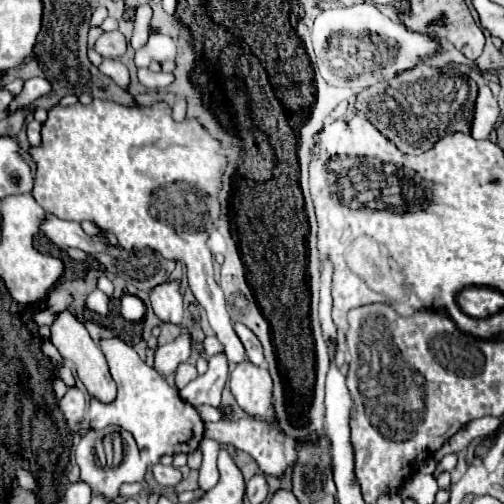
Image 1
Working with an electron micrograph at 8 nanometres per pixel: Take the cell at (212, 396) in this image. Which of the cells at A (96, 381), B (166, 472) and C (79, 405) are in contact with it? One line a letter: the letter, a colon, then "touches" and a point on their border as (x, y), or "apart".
A: apart
B: apart
C: apart

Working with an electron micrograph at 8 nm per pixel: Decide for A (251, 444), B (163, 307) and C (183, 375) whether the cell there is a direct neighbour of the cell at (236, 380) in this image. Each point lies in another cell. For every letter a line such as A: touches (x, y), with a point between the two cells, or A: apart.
A: touches (251, 415)
B: apart
C: apart

